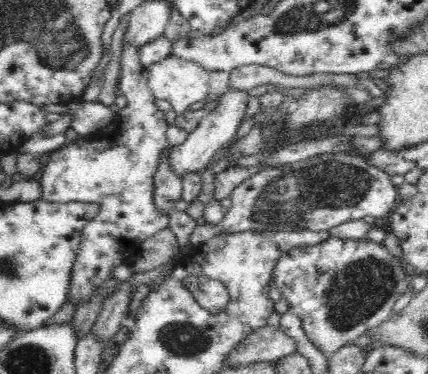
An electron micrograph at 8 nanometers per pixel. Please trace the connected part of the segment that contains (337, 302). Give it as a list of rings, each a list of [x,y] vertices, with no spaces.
[[[329,237],[325,240],[319,242],[319,244],[314,245],[303,245],[296,246],[295,248],[289,249],[288,251],[282,252],[279,260],[277,260],[276,265],[274,266],[274,271],[272,272],[272,281],[273,284],[279,289],[279,292],[282,294],[282,298],[285,298],[288,302],[288,308],[295,316],[298,316],[301,320],[302,328],[307,335],[307,338],[327,357],[331,356],[334,352],[337,352],[341,347],[349,345],[350,342],[353,342],[355,338],[359,338],[361,334],[365,334],[370,328],[378,328],[381,323],[384,323],[386,320],[389,320],[394,314],[393,306],[397,300],[405,294],[407,286],[409,286],[410,277],[407,276],[407,273],[403,271],[401,261],[393,257],[389,253],[387,246],[383,243],[375,243],[371,239],[349,239],[349,238],[335,238]]]

